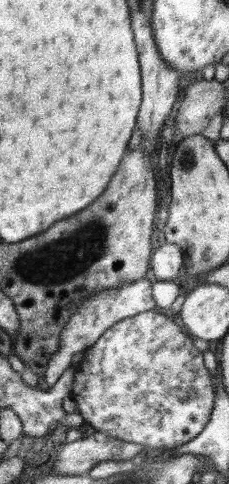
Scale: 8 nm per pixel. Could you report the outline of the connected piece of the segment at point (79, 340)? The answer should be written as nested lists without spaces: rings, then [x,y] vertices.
[[[145,278],[133,281],[131,285],[125,285],[119,291],[97,293],[93,297],[90,297],[89,301],[79,304],[78,308],[74,311],[75,313],[73,313],[73,317],[69,317],[69,321],[67,321],[65,329],[63,329],[60,335],[58,349],[49,358],[46,372],[41,379],[43,387],[48,388],[56,385],[61,374],[71,365],[73,355],[84,352],[88,347],[91,347],[115,323],[129,317],[134,317],[139,313],[152,310],[155,305],[156,302],[153,298],[151,281]]]

